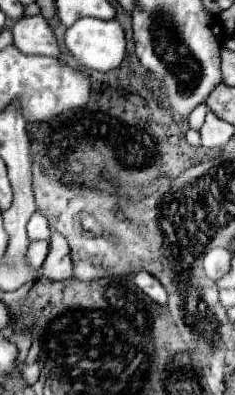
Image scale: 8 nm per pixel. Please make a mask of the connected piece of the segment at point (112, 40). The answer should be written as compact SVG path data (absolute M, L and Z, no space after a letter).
M79 18L67 28L65 46L83 68L109 72L125 56L125 32L117 20Z

